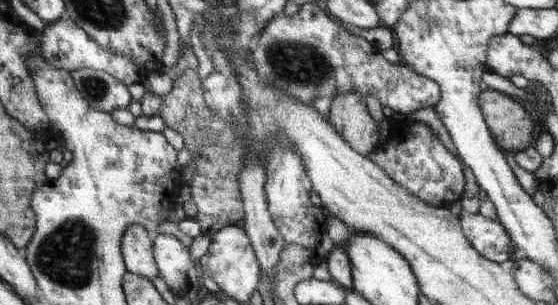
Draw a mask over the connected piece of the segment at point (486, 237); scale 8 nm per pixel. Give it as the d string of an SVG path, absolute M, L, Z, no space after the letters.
M463 212L459 218L468 241L484 258L503 264L515 253L511 235L498 219L486 218L480 213L472 215L469 212Z

